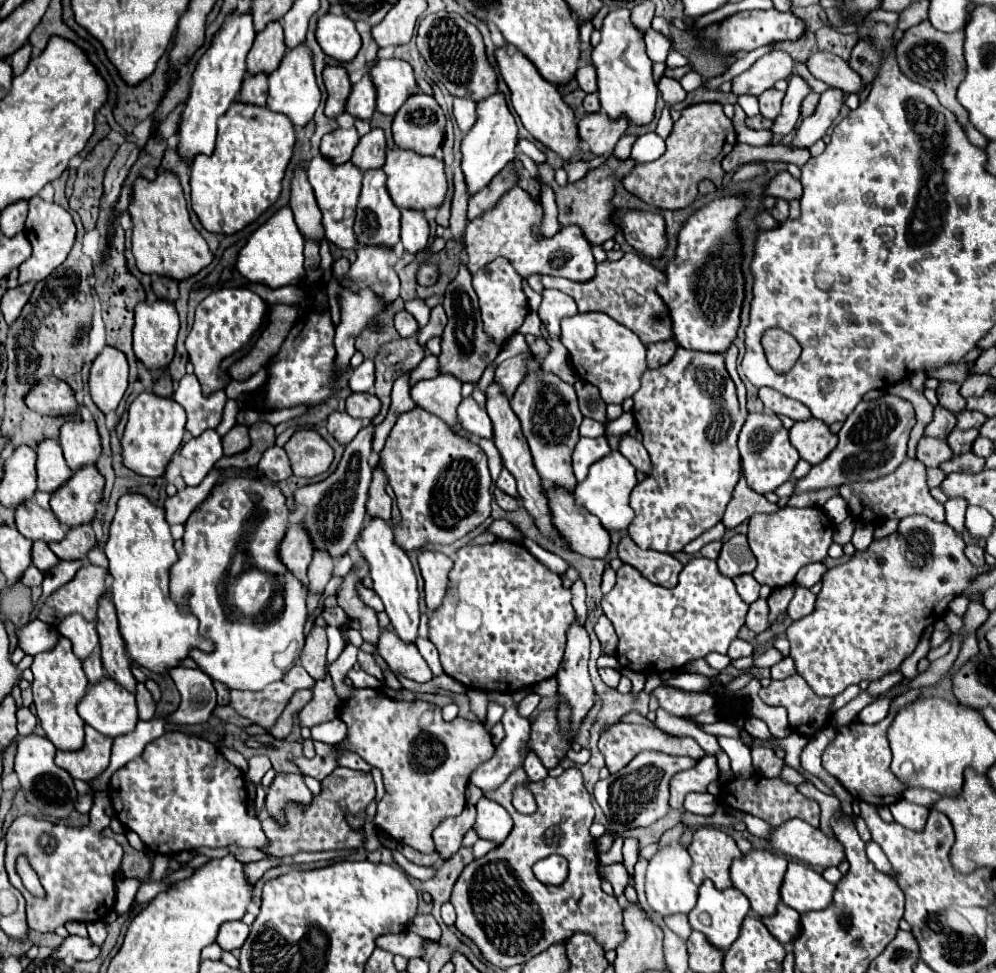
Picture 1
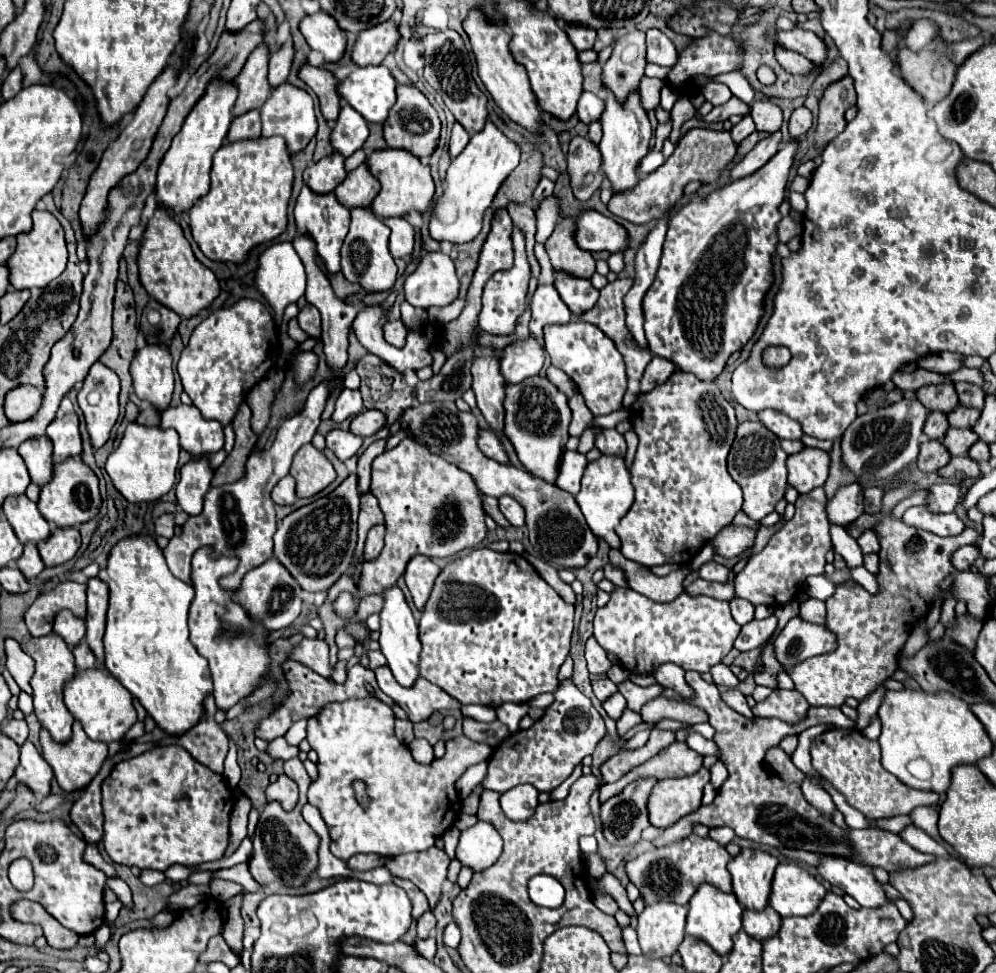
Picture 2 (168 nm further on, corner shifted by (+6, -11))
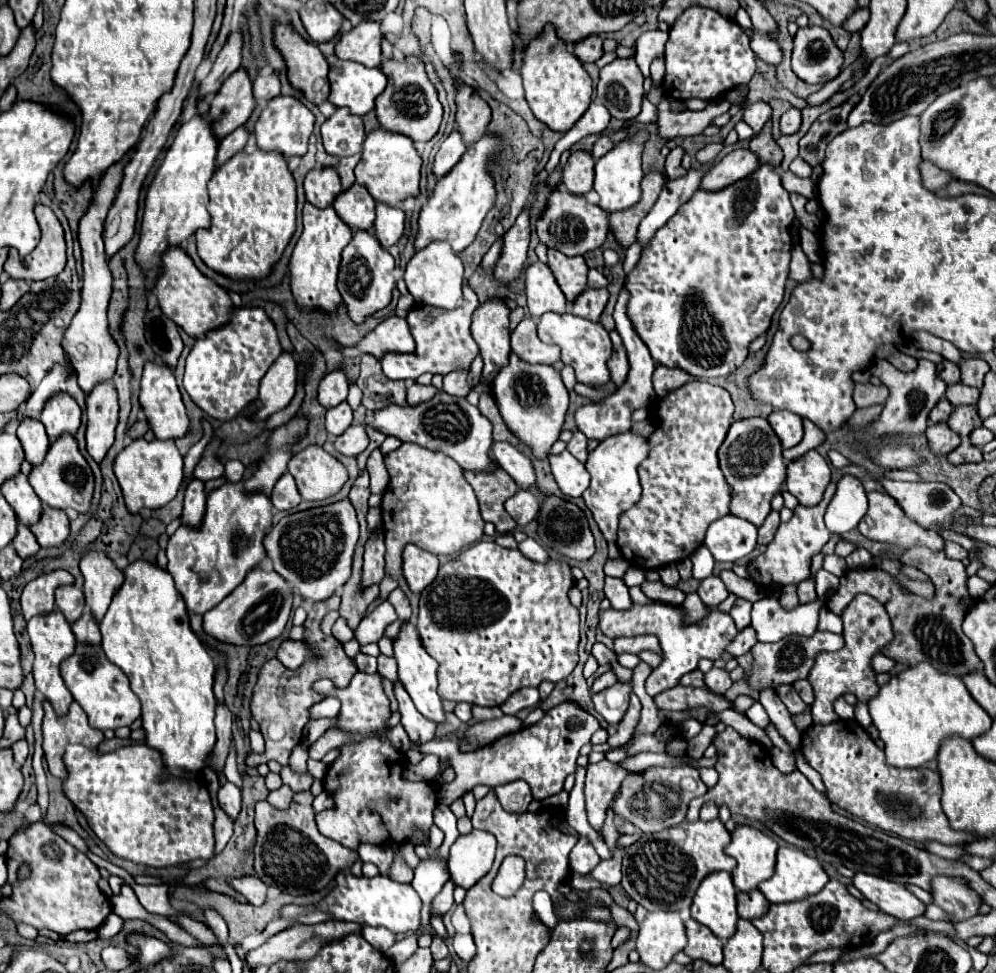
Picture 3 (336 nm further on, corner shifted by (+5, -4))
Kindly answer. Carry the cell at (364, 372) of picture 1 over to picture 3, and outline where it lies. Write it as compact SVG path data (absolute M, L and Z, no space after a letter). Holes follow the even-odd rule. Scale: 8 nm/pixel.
M347 401L339 403L335 409L327 409L327 433L331 435L341 435L353 421L353 409Z

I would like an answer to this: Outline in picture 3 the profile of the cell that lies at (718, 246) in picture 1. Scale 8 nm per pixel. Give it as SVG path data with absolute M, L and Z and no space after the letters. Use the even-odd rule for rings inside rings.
M761 165L755 173L747 175L743 181L737 181L735 185L729 185L727 189L719 189L717 193L705 193L705 189L697 189L693 193L693 197L679 207L679 211L655 233L651 243L643 249L637 267L625 279L625 287L631 293L631 299L627 305L629 319L635 327L635 331L639 333L639 337L649 347L655 363L665 365L665 367L679 367L679 369L687 371L689 375L695 375L697 379L709 379L709 377L729 375L745 361L745 357L749 353L747 345L769 329L771 315L775 313L775 309L783 301L783 289L785 289L785 279L789 275L789 259L791 259L791 255L789 255L791 233L789 231L793 225L793 219L795 219L795 213L793 213L793 207L789 201L789 193L785 191L785 187L781 183L781 173L773 165Z

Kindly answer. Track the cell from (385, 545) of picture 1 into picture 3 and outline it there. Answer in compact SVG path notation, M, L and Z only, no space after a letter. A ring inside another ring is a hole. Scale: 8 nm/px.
M409 619L401 621L399 633L393 639L393 657L399 665L399 681L407 689L415 707L427 719L433 719L435 723L441 723L445 719L445 711L441 707L441 697L437 695L437 661L433 657L429 657L429 653L423 649L423 643L421 643L421 637L415 629L415 623L409 621Z

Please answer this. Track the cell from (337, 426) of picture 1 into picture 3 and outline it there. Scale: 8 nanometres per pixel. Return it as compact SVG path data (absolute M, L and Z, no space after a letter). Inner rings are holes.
M351 425L345 433L341 433L335 439L335 449L349 457L359 455L367 445L369 445L369 439L365 433L365 425Z

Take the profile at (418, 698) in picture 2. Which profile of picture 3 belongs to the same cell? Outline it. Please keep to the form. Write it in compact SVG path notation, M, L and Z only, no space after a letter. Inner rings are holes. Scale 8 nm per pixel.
M393 681L393 691L395 691L395 697L397 697L397 703L399 703L399 713L401 713L401 725L405 727L409 739L413 741L429 741L433 739L435 735L435 721L427 721L427 717L423 717L411 697L407 695L407 691L403 689L401 681Z

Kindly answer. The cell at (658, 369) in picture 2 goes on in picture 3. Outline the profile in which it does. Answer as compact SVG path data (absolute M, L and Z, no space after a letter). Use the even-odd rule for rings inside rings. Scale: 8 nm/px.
M657 365L653 373L653 387L657 397L663 397L667 391L673 391L689 381L689 373L683 369L669 369L665 365Z

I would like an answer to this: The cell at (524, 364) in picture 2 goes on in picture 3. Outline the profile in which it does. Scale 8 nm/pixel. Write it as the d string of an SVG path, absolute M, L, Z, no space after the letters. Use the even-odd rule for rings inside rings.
M523 319L511 331L511 353L527 363L555 363L559 361L559 347L547 345L537 337L537 327L533 319Z

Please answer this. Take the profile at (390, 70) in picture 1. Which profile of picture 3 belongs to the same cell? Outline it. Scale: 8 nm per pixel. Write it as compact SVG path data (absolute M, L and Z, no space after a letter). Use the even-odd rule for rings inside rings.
M337 61L329 71L329 101L337 107L349 107L351 113L365 115L375 109L375 99L387 85L383 69L367 69L355 61Z

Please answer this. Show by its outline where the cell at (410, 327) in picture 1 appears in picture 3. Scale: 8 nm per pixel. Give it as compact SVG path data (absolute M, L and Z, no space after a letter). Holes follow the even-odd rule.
M393 315L383 319L371 333L363 337L363 341L351 351L351 355L381 355L383 351L399 351L399 353L411 353L415 349L415 341L409 333L409 325L405 319Z

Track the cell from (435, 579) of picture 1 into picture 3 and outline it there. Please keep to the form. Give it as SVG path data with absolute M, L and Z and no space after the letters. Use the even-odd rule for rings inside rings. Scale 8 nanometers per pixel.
M407 545L403 551L403 575L413 593L421 593L435 577L439 569L439 559L415 545Z

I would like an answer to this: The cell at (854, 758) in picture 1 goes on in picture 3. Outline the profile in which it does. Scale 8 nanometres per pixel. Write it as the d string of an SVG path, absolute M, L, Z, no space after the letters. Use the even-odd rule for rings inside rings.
M839 719L829 725L811 725L801 737L803 753L813 769L821 773L827 787L827 799L881 827L883 831L895 833L905 839L923 843L937 839L947 845L969 843L975 837L963 831L953 831L941 809L941 779L939 773L929 767L921 769L893 769L885 763L881 747L869 737L869 733L855 721Z

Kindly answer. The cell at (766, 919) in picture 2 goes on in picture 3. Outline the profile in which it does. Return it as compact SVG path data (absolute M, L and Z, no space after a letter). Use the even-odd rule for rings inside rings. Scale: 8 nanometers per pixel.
M751 891L751 893L737 893L737 913L741 919L759 919L767 913L769 901L763 897L761 891Z

